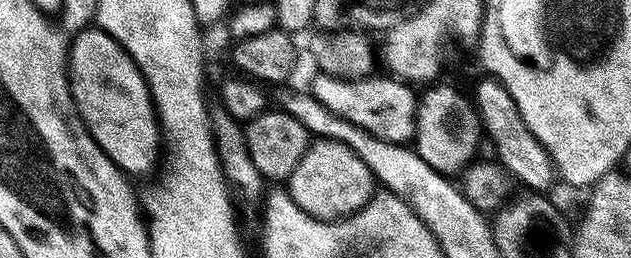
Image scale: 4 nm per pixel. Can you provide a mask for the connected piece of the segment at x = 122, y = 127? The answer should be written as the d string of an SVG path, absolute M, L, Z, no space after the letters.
M89 26L75 33L68 54L68 79L72 85L72 100L80 119L92 137L125 174L148 172L158 160L162 133L152 107L148 83L128 57L127 50L99 26Z

